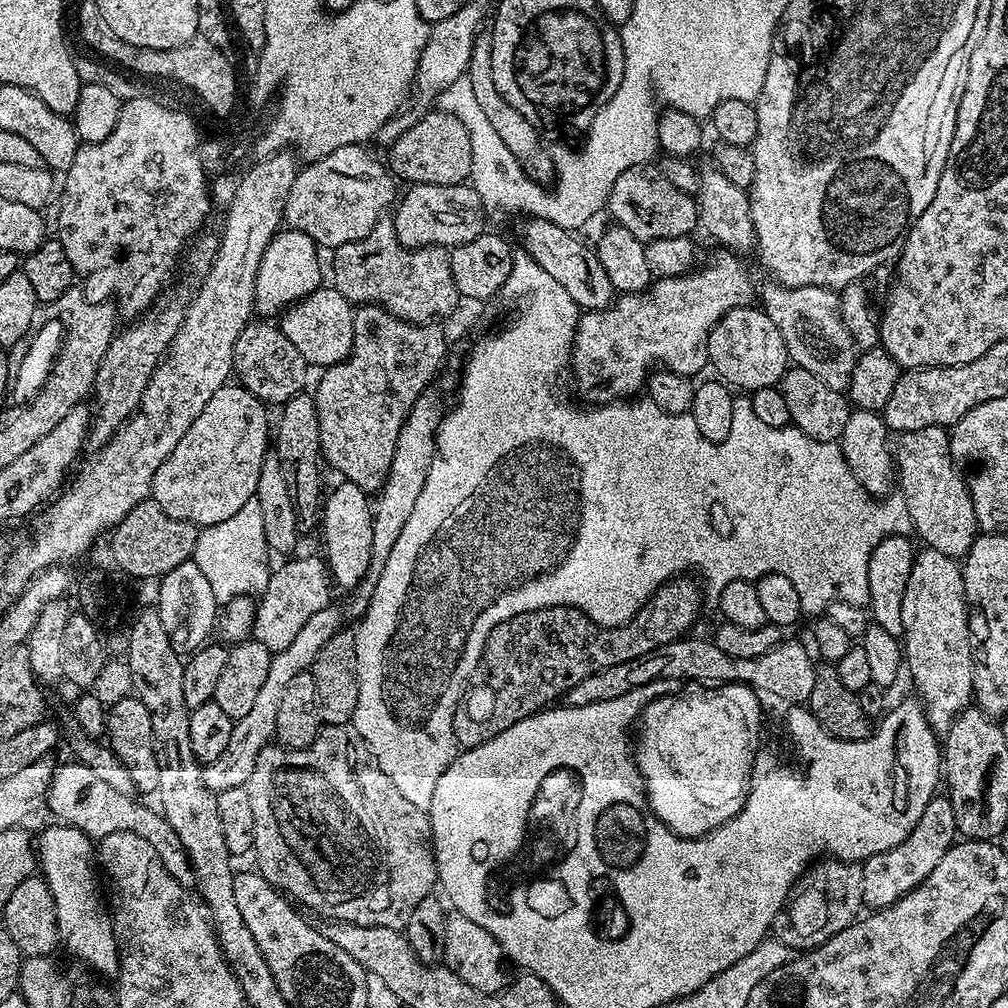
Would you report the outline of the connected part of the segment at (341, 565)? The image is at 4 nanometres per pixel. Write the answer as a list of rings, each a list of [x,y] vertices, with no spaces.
[[[344,480],[333,490],[325,495],[322,500],[322,528],[324,524],[324,552],[326,563],[331,579],[341,584],[347,590],[355,589],[356,585],[364,579],[370,566],[372,557],[372,543],[374,542],[374,530],[372,529],[372,517],[374,515],[373,505],[370,503],[369,493],[364,492],[354,482]]]

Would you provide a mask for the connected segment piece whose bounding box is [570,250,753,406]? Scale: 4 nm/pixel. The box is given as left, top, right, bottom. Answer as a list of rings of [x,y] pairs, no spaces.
[[[720,250],[717,256],[712,256],[708,260],[708,265],[705,268],[697,267],[695,270],[689,270],[682,276],[661,276],[653,279],[652,283],[648,285],[647,289],[639,294],[620,294],[613,299],[612,303],[607,308],[597,308],[595,310],[588,310],[581,315],[580,320],[576,323],[576,337],[572,343],[572,355],[570,357],[570,372],[576,375],[576,388],[585,396],[587,403],[592,406],[599,406],[604,403],[616,402],[624,398],[632,398],[637,395],[636,392],[645,387],[646,381],[653,371],[654,366],[659,366],[661,369],[669,372],[677,372],[683,376],[691,376],[693,378],[699,377],[700,371],[703,368],[709,367],[708,363],[708,339],[714,330],[714,326],[723,316],[732,308],[743,308],[751,305],[752,300],[752,280],[748,277],[746,269],[740,265],[739,255],[733,254],[728,250]]]

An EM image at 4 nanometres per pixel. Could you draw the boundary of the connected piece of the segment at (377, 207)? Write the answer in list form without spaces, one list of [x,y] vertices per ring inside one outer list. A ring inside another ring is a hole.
[[[358,144],[342,146],[326,158],[305,163],[297,171],[284,203],[287,227],[306,234],[318,246],[325,244],[328,250],[366,238],[377,222],[385,219],[384,211],[393,207],[398,196],[391,171],[366,149]]]

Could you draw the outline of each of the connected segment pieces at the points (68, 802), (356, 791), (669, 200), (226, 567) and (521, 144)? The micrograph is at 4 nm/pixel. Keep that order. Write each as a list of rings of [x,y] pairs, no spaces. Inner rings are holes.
[[[65,762],[60,768],[57,767],[52,773],[52,781],[48,787],[46,808],[49,808],[57,816],[61,825],[76,828],[82,834],[86,834],[93,841],[100,841],[102,837],[119,832],[138,834],[154,846],[158,858],[162,858],[162,866],[174,879],[185,886],[193,883],[192,864],[188,860],[186,850],[174,834],[170,822],[155,807],[147,808],[144,804],[136,801],[135,795],[127,796],[122,790],[113,790],[107,782],[102,782],[84,764]]]
[[[351,723],[321,727],[316,741],[305,748],[286,748],[279,743],[269,742],[262,754],[258,754],[258,762],[254,762],[254,774],[250,774],[246,787],[254,810],[254,857],[256,856],[257,864],[255,867],[261,876],[270,881],[273,888],[285,897],[291,898],[297,905],[305,904],[310,911],[325,916],[323,919],[328,922],[403,929],[410,914],[414,914],[414,906],[418,906],[422,898],[433,895],[438,877],[436,854],[432,851],[432,823],[428,821],[428,813],[425,809],[414,806],[414,802],[409,802],[399,792],[398,786],[394,786],[390,778],[386,778],[382,766],[378,766],[374,754],[366,746],[362,734],[358,734],[358,730],[353,728]]]
[[[652,162],[635,164],[630,166],[630,170],[622,170],[622,174],[618,174],[618,178],[612,183],[612,191],[608,193],[606,208],[607,211],[612,211],[612,216],[616,219],[613,221],[619,227],[630,230],[630,234],[634,234],[634,238],[645,242],[658,238],[688,236],[698,228],[697,201],[689,193],[674,186],[674,182],[670,182],[670,178],[666,178],[666,174],[662,174],[662,170]]]
[[[254,498],[238,510],[238,514],[226,518],[226,522],[209,524],[196,533],[196,545],[192,551],[198,570],[202,570],[210,590],[214,590],[217,601],[227,602],[235,596],[260,594],[267,586],[270,573],[268,566],[270,549],[262,530],[262,506]]]
[[[482,34],[474,42],[466,79],[474,89],[474,99],[478,102],[478,106],[482,106],[482,110],[486,110],[486,118],[490,118],[494,130],[497,131],[504,144],[510,146],[512,156],[518,158],[524,171],[537,182],[548,182],[548,179],[551,181],[554,176],[554,156],[544,149],[544,144],[540,141],[541,129],[537,125],[531,124],[522,114],[518,114],[518,110],[514,110],[514,106],[510,106],[510,102],[506,102],[506,98],[502,98],[498,86],[494,86],[491,35]]]

